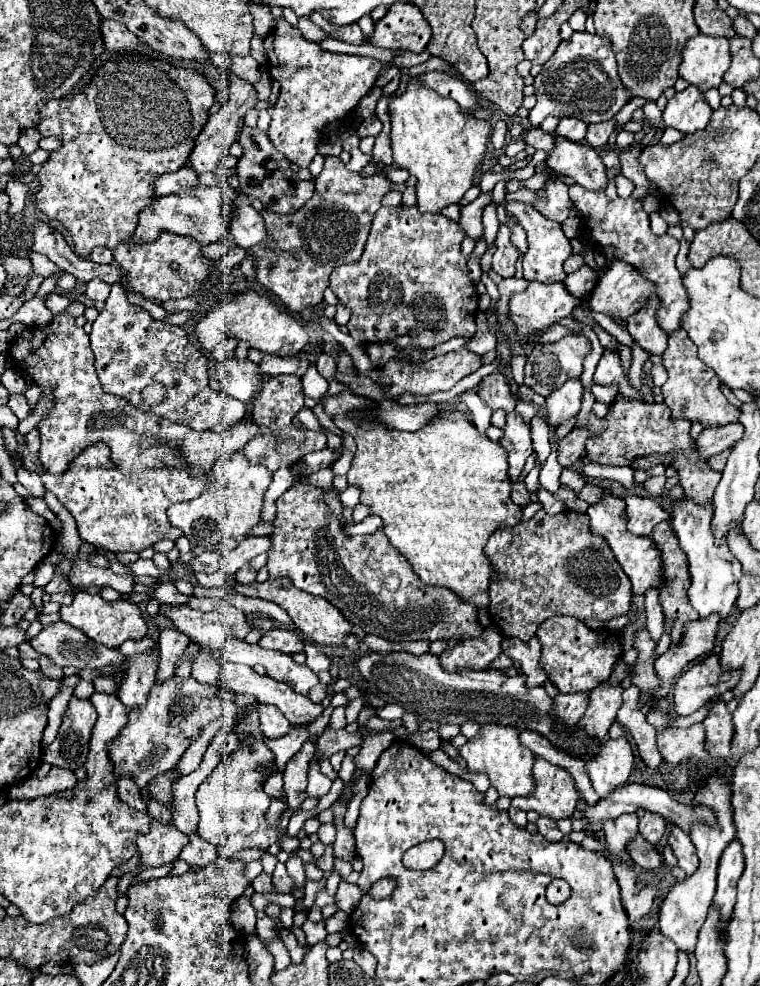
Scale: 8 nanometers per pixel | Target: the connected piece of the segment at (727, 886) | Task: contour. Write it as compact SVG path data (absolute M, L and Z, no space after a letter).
M734 838L722 852L718 862L718 888L714 896L714 904L720 908L724 920L732 916L734 900L736 900L736 882L744 872L744 854L742 844Z

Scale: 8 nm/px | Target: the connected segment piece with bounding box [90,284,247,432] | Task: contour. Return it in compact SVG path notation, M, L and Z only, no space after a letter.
M118 284L112 286L106 308L92 324L90 348L102 390L122 396L146 412L197 431L215 432L236 424L247 412L246 405L239 400L208 388L206 358L180 326L162 324L152 320L142 308L134 308Z

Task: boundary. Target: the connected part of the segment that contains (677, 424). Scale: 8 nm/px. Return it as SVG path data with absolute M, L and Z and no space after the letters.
M618 394L608 408L606 428L598 436L586 440L586 456L590 462L606 466L632 466L634 460L646 456L674 456L670 466L678 472L684 494L704 504L712 500L720 472L712 470L706 458L698 456L696 442L690 438L690 426L688 420L672 418L666 404L644 404L642 400Z

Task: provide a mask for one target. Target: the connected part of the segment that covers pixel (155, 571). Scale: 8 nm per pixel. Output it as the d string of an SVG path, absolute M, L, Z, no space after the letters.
M138 558L136 562L128 564L126 568L128 568L134 576L144 576L144 574L154 576L154 578L160 578L160 576L162 576L162 570L160 570L152 560L142 560L142 558Z

